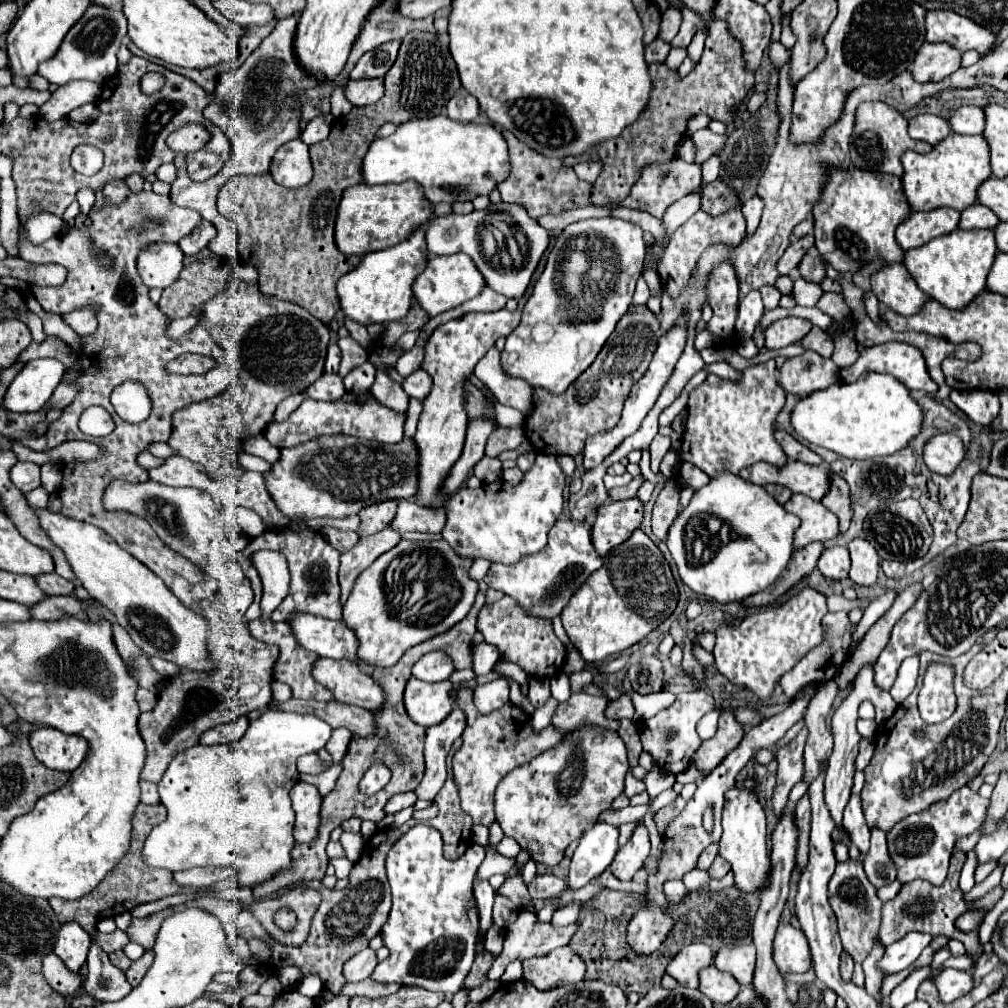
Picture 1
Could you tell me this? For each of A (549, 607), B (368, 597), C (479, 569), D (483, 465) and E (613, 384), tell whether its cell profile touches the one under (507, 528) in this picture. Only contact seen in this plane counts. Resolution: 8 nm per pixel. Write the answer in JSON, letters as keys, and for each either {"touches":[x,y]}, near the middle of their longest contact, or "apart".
{"A":{"touches":[529,553]},"B":{"touches":[455,551]},"C":{"touches":[483,557]},"D":{"touches":[492,481]},"E":{"touches":[547,453]}}

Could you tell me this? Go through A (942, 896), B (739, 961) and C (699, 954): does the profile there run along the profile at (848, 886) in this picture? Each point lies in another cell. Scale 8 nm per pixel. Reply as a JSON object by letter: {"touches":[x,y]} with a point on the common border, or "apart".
{"A":{"touches":[880,922]},"B":"apart","C":"apart"}

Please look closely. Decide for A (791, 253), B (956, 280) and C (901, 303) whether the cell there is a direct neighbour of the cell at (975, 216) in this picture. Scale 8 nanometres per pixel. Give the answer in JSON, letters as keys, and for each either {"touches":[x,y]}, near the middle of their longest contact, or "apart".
{"A":"apart","B":{"touches":[975,229]},"C":"apart"}

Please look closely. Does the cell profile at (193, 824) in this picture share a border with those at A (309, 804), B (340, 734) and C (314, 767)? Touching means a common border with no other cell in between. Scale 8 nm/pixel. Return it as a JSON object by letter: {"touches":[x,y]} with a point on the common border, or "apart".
{"A":{"touches":[294,812]},"B":{"touches":[328,738]},"C":{"touches":[299,757]}}

